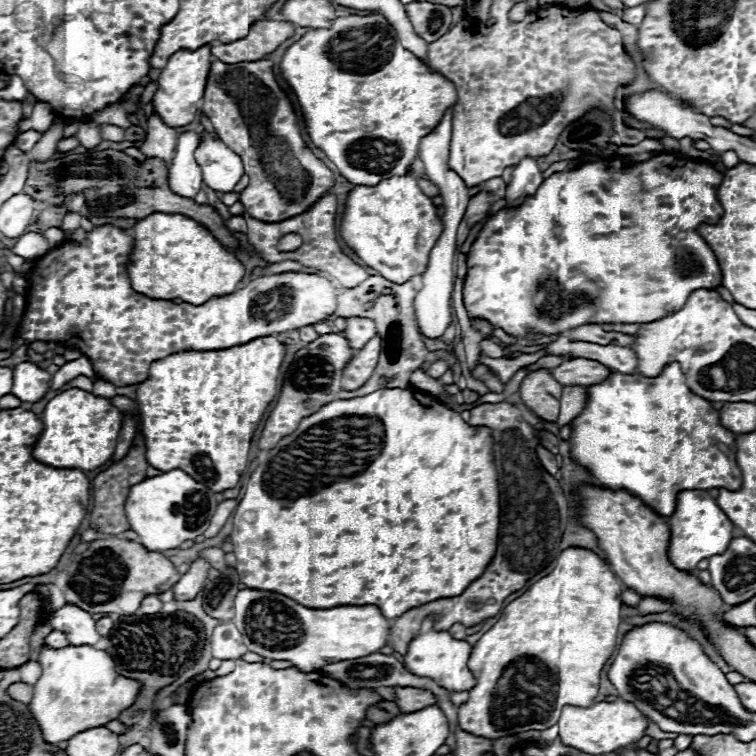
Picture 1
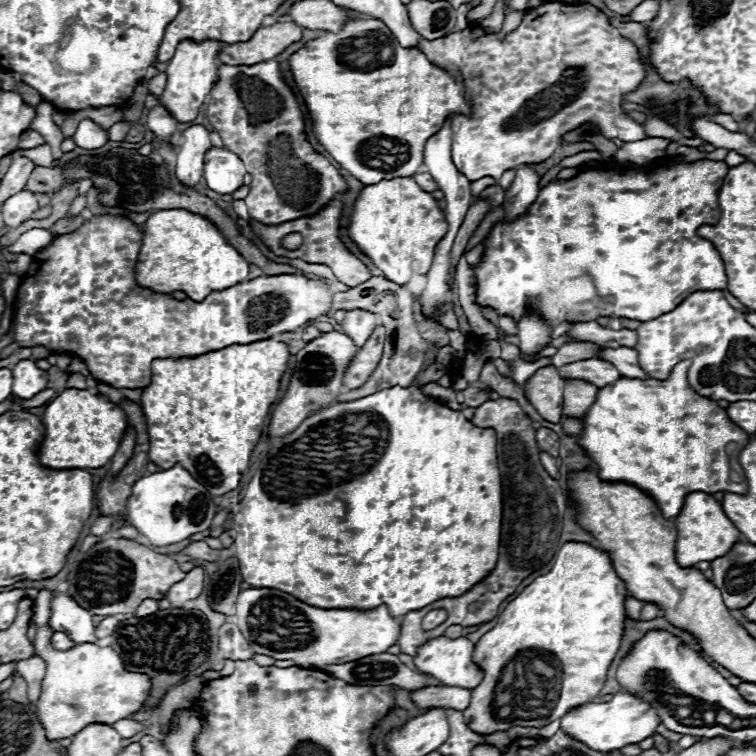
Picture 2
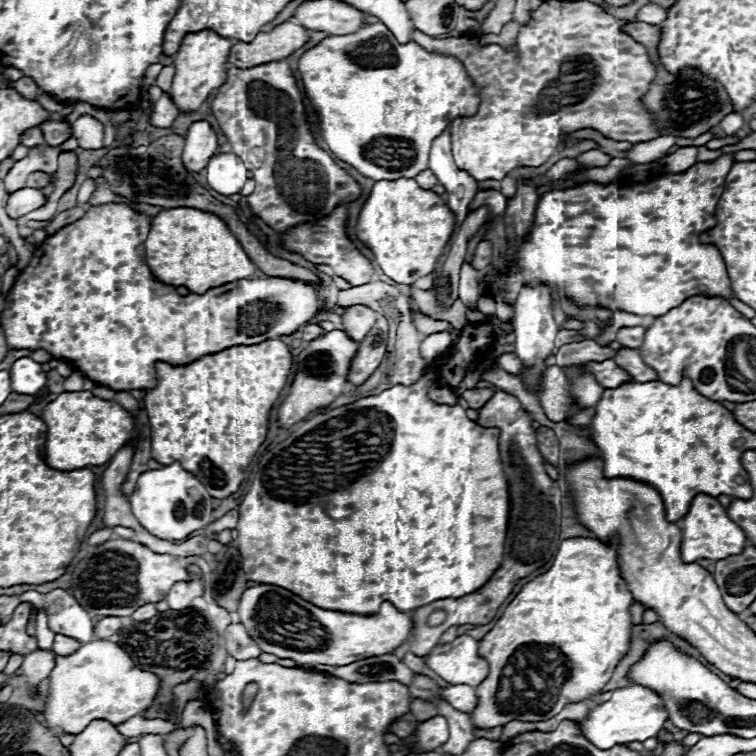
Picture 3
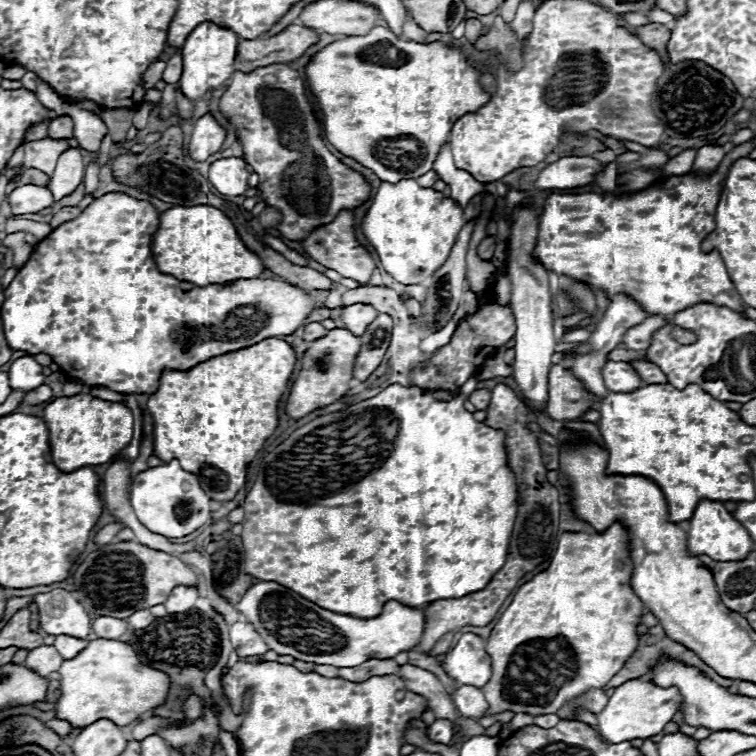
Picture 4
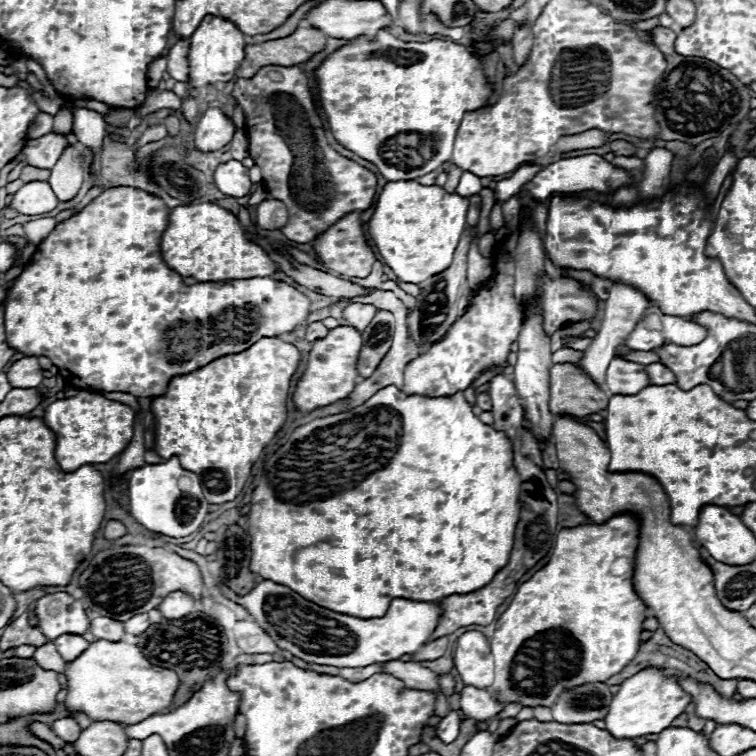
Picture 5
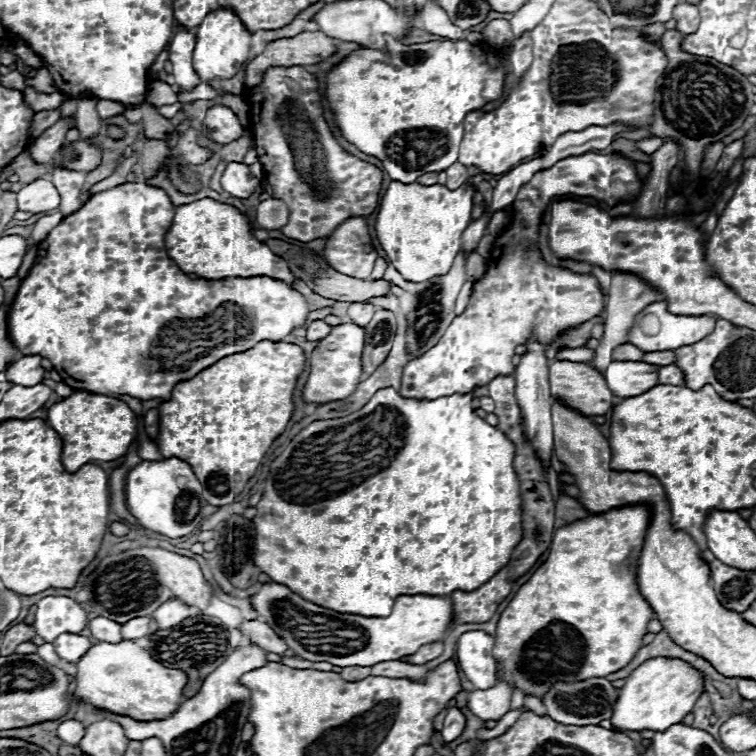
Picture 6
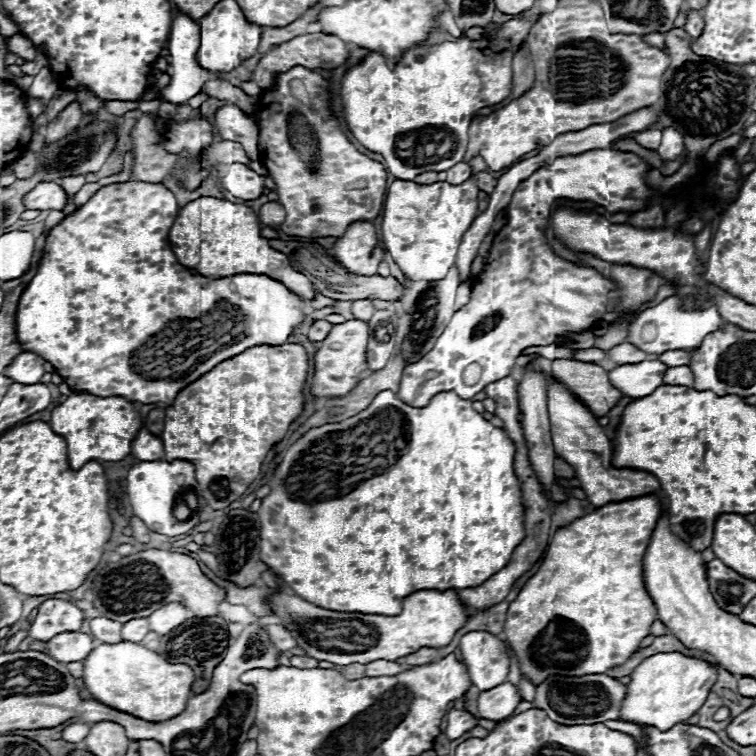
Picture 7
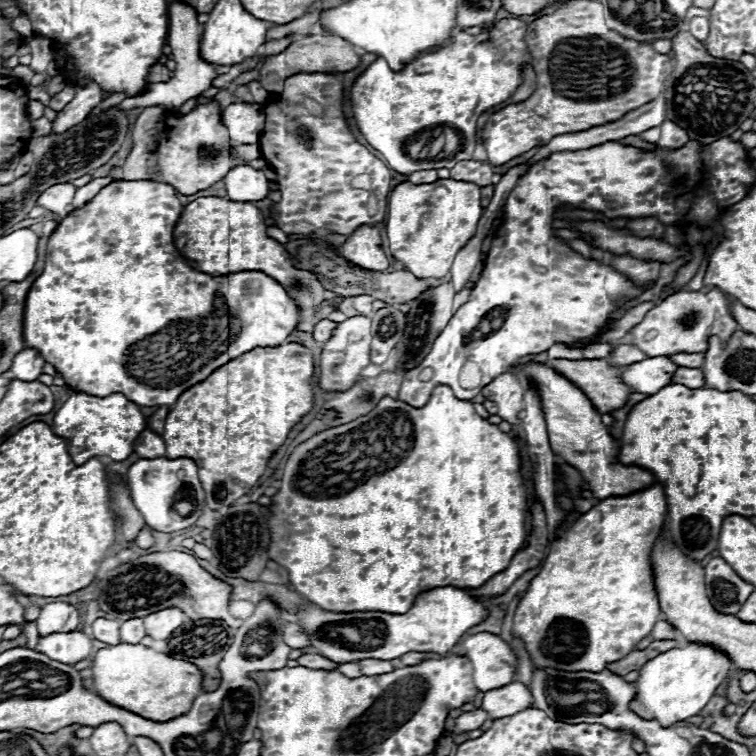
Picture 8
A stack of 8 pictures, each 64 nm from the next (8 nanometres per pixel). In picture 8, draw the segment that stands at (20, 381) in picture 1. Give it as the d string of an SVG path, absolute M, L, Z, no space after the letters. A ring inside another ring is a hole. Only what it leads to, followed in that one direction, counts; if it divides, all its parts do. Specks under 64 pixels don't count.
M24 348L14 356L8 374L10 378L16 380L36 380L42 374L42 366L44 366L44 358L40 356L40 352L34 348Z

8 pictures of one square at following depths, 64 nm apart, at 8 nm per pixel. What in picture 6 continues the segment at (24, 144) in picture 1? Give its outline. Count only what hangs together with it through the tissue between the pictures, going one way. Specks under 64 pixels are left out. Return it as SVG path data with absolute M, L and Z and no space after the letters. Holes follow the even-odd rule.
M60 108L56 110L42 110L32 118L32 136L40 136L46 128L50 128L60 116Z

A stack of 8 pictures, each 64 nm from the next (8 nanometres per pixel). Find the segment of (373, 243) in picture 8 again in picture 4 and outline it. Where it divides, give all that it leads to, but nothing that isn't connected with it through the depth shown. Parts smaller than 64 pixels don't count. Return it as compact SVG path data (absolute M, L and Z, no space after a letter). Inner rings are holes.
M344 210L340 212L330 224L326 224L324 228L314 230L304 242L304 250L308 252L308 256L316 262L320 262L326 268L336 270L338 274L342 274L344 278L354 278L358 282L368 282L372 276L372 270L376 268L374 258L370 256L370 252L358 242L356 238L356 228L354 228L354 212L352 210Z

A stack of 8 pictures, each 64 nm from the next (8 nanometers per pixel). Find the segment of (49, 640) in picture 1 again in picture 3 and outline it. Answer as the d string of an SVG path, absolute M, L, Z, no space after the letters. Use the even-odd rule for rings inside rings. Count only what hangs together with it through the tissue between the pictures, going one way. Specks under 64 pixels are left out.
M56 634L54 638L54 652L60 654L60 656L70 656L72 652L76 652L78 648L82 646L82 642L74 640L74 638L68 638L68 636L62 636L62 634Z

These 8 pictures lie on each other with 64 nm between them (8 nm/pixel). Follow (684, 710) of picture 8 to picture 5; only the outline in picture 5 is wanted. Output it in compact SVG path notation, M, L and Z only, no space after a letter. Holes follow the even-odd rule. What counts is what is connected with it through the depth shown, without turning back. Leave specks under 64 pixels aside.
M648 666L620 684L620 690L612 698L608 716L604 718L606 730L616 738L630 740L646 734L660 734L690 706L690 702L692 696L678 684L678 674L666 674L662 668Z

